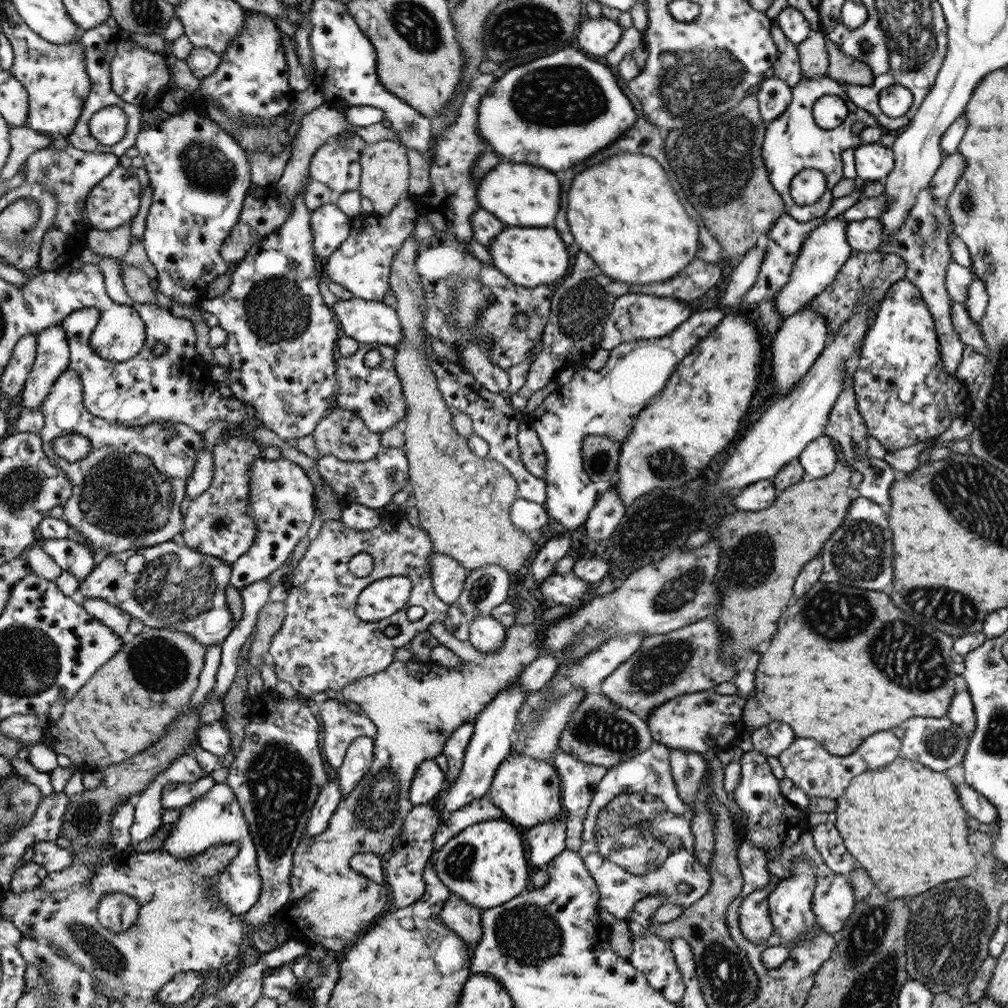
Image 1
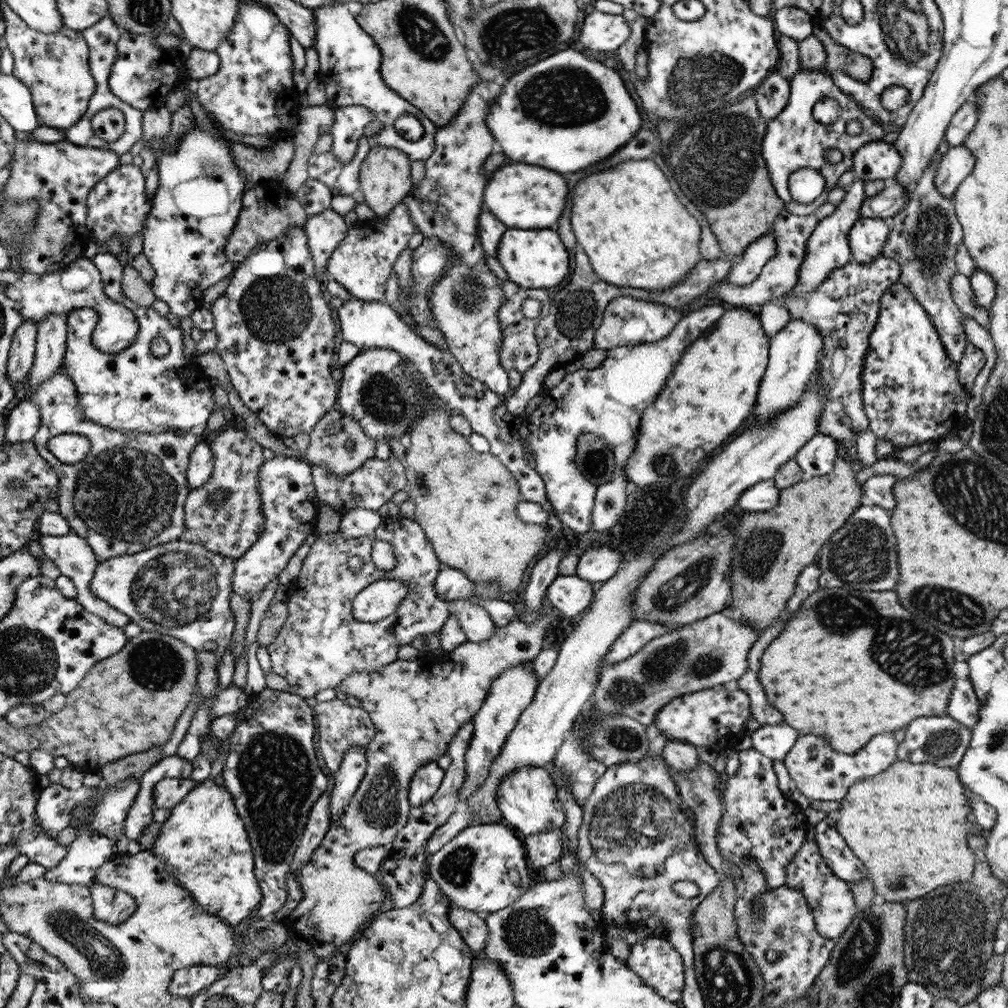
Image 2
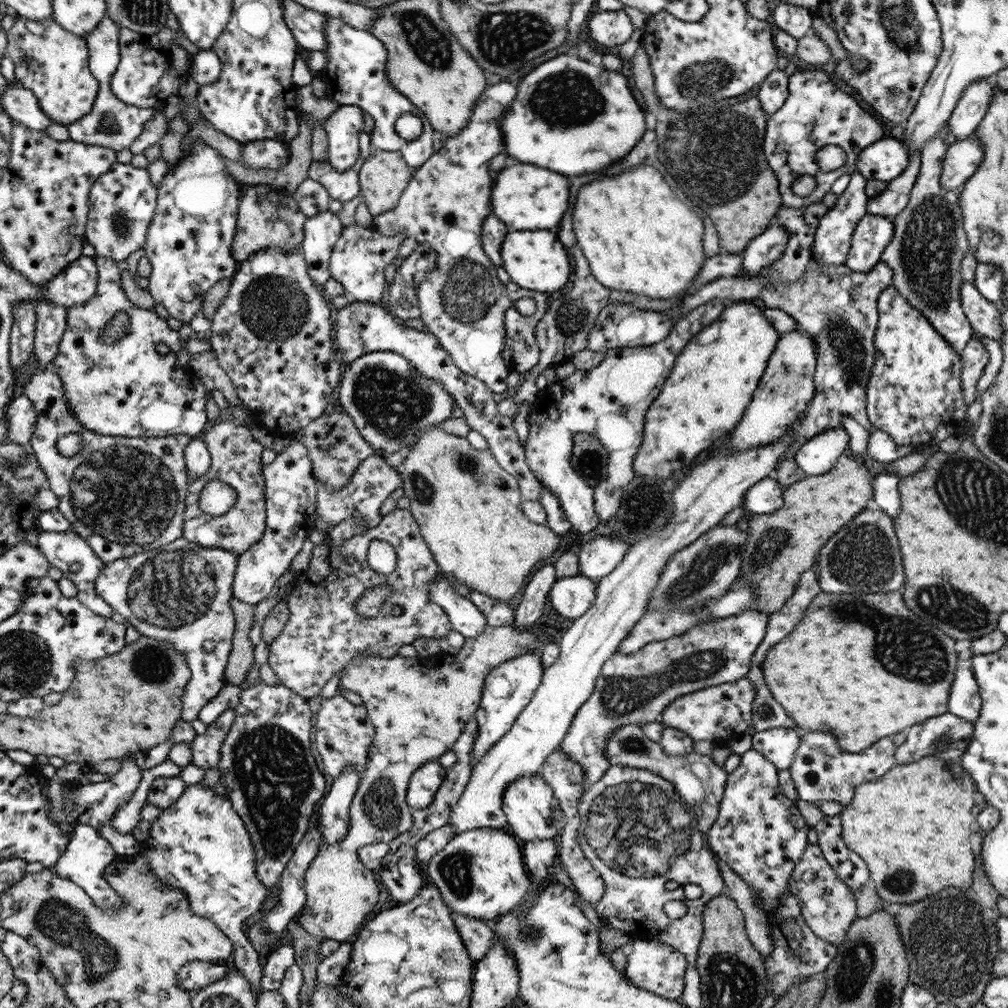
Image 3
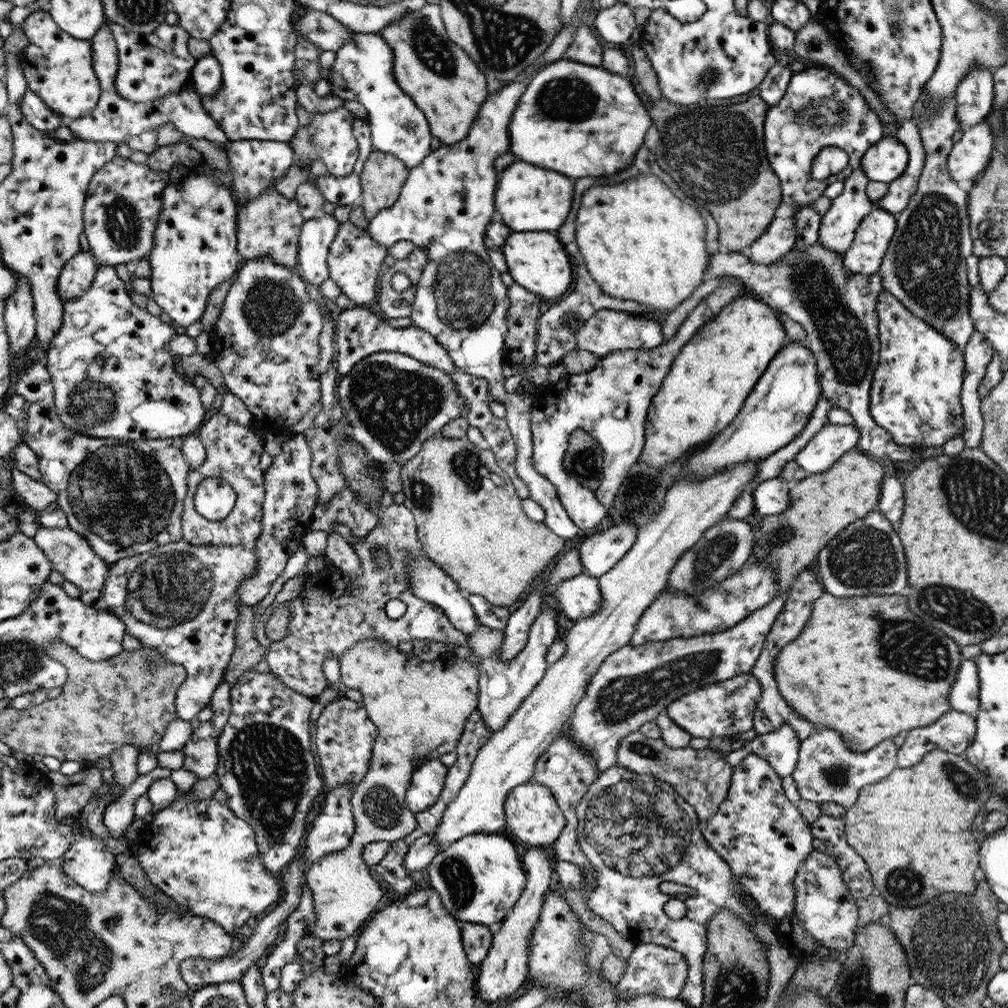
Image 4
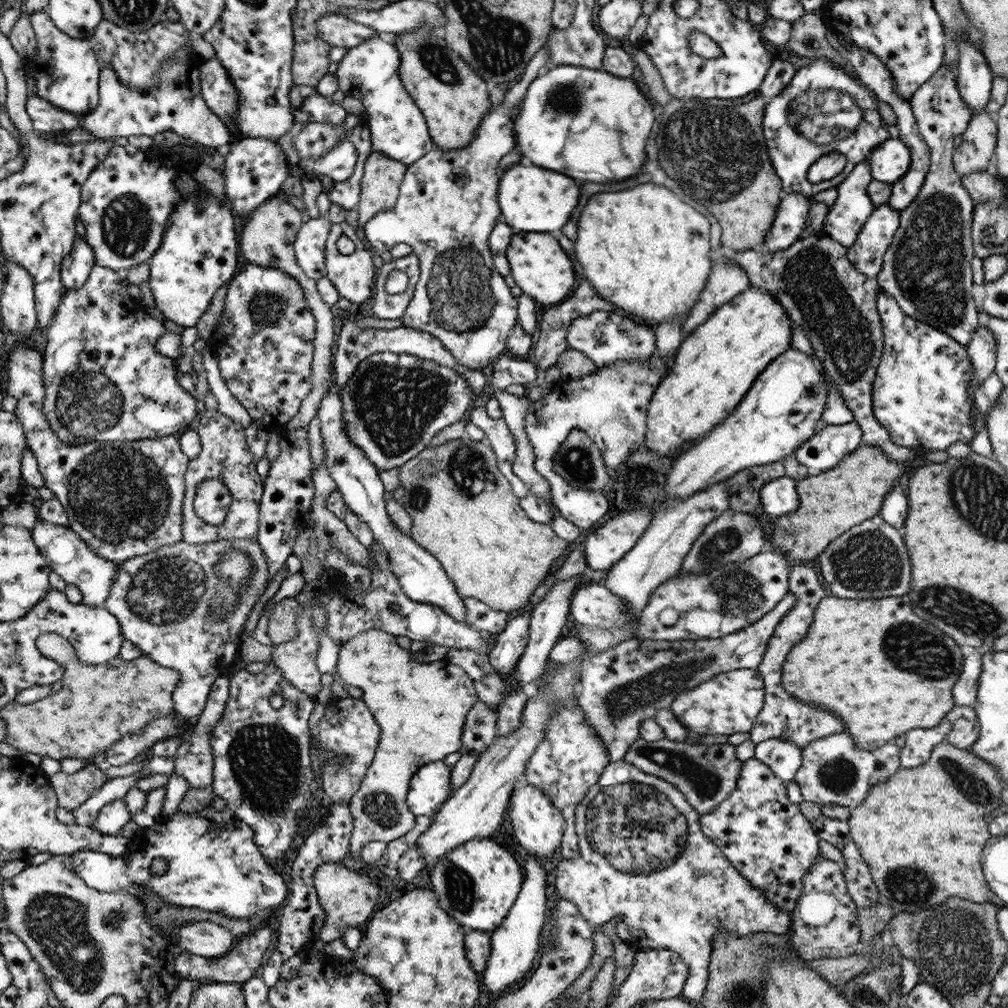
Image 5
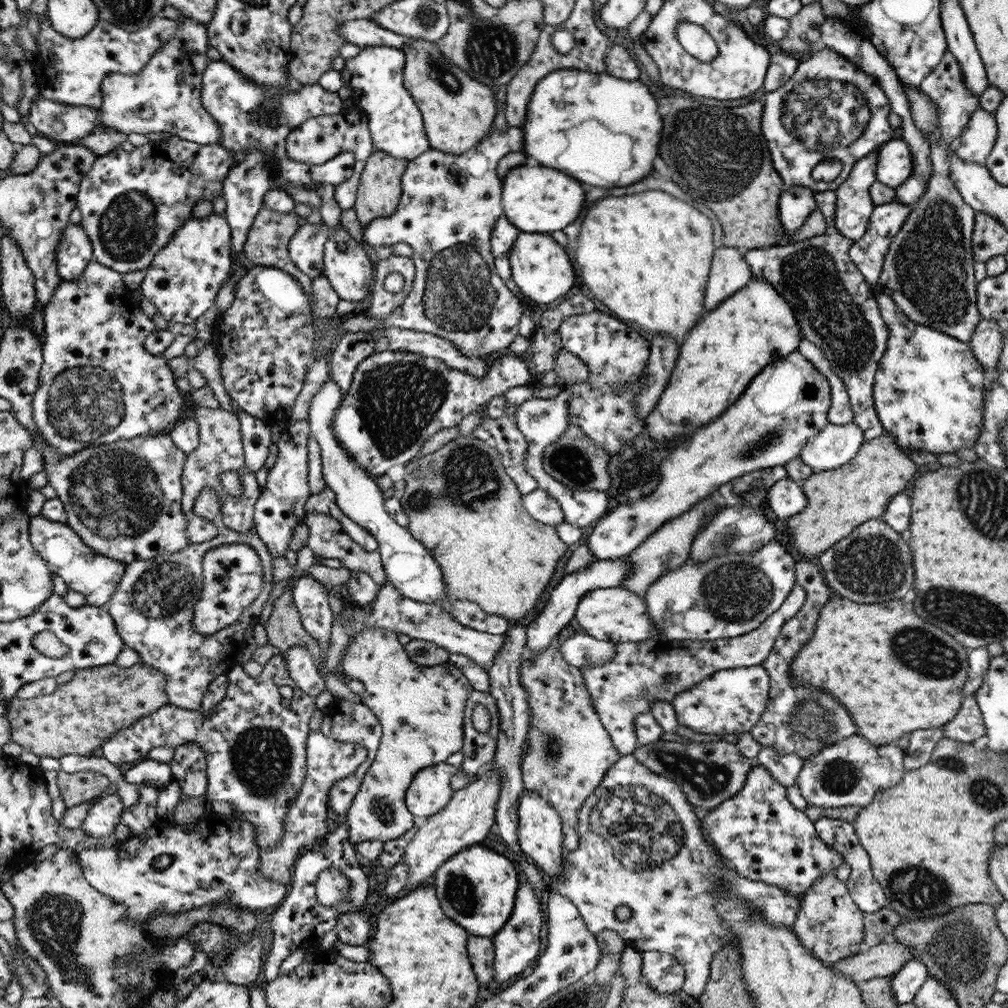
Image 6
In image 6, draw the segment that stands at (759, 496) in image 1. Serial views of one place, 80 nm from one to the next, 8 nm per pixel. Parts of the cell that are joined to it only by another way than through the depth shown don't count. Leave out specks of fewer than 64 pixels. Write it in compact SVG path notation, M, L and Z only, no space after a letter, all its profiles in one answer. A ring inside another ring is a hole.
M788 476L767 490L766 501L778 519L792 518L806 510L808 504L800 482Z

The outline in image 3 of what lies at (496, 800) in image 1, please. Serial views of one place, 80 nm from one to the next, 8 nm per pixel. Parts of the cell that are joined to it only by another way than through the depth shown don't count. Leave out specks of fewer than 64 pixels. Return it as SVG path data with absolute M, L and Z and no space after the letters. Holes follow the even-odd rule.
M540 773L511 784L503 798L503 806L506 810L507 823L512 826L511 832L520 837L524 843L557 838L563 826L567 824L567 817L559 799L555 797L554 788L544 782Z

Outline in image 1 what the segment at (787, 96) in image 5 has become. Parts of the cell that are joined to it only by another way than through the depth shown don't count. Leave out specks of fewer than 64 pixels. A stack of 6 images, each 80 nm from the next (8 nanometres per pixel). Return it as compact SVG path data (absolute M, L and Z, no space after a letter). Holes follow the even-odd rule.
M827 75L818 78L803 76L798 84L792 88L792 102L778 118L767 123L763 147L761 148L761 155L765 161L769 181L772 183L774 190L783 198L786 214L799 221L812 220L826 214L834 199L831 191L844 176L843 160L841 159L842 151L849 148L858 148L862 144L860 137L852 133L852 124L855 122L862 122L866 126L880 127L877 118L858 108L847 95L842 84L833 78ZM826 95L838 96L846 103L849 110L844 122L832 130L820 128L815 124L813 117L814 103ZM807 168L819 170L827 176L827 191L813 205L800 206L792 198L790 183L796 174Z

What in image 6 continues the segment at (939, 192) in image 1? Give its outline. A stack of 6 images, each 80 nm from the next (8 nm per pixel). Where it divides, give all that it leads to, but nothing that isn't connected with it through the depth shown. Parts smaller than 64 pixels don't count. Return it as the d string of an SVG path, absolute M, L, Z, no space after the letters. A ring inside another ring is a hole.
M974 111L961 134L961 145L955 153L968 162L984 165L997 139L997 122L994 113Z

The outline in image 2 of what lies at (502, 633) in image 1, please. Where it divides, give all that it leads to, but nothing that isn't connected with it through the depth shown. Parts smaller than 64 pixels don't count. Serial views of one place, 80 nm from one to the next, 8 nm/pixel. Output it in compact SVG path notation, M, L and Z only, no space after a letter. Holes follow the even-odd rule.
M467 599L444 600L450 614L457 616L461 629L470 642L484 642L495 634L496 622L480 604L472 604Z

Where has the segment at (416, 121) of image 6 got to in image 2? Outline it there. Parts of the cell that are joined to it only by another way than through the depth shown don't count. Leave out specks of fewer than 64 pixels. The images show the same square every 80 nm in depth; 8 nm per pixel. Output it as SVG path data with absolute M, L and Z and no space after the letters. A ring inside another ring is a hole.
M335 3L311 9L315 18L316 36L315 48L320 64L316 79L322 84L327 94L326 104L336 109L346 106L365 106L375 112L375 118L383 122L382 133L377 136L376 145L398 147L413 160L426 160L435 152L435 134L438 126L425 115L419 107L412 106L395 90L384 82L382 77L383 53L378 43L368 35L359 25L358 20L350 13L346 3ZM412 114L424 125L424 134L420 140L410 142L406 140L396 128L394 122L404 116Z

